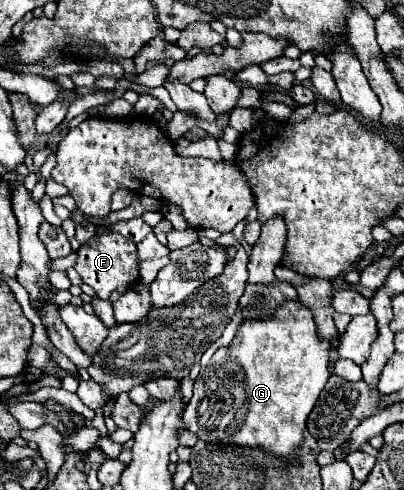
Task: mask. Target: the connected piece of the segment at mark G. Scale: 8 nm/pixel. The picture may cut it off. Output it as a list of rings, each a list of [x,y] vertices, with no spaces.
[[[300,302],[282,304],[282,308],[268,320],[246,320],[234,340],[226,348],[220,348],[210,364],[200,370],[194,382],[194,396],[182,416],[186,428],[196,434],[198,440],[234,444],[240,448],[262,448],[286,462],[286,458],[300,448],[308,414],[330,378],[328,350],[330,344],[318,340],[314,318]]]

